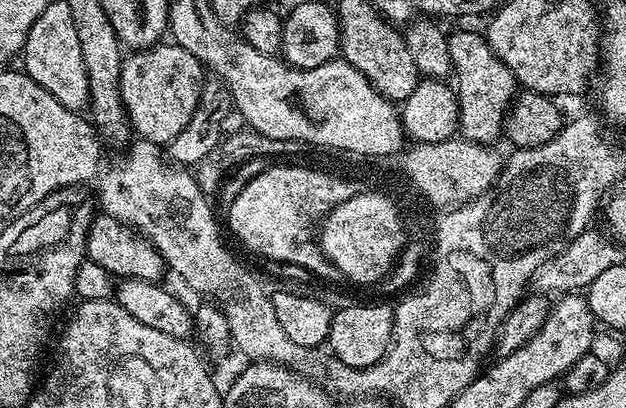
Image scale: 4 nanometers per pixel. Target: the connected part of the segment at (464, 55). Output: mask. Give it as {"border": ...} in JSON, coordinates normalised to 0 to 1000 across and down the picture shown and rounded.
{"border":[[[728,74],[716,83],[716,135],[725,174],[725,218],[735,243],[733,326],[751,348],[792,353],[805,328],[805,292],[827,228],[821,176],[796,147],[772,81]]]}

